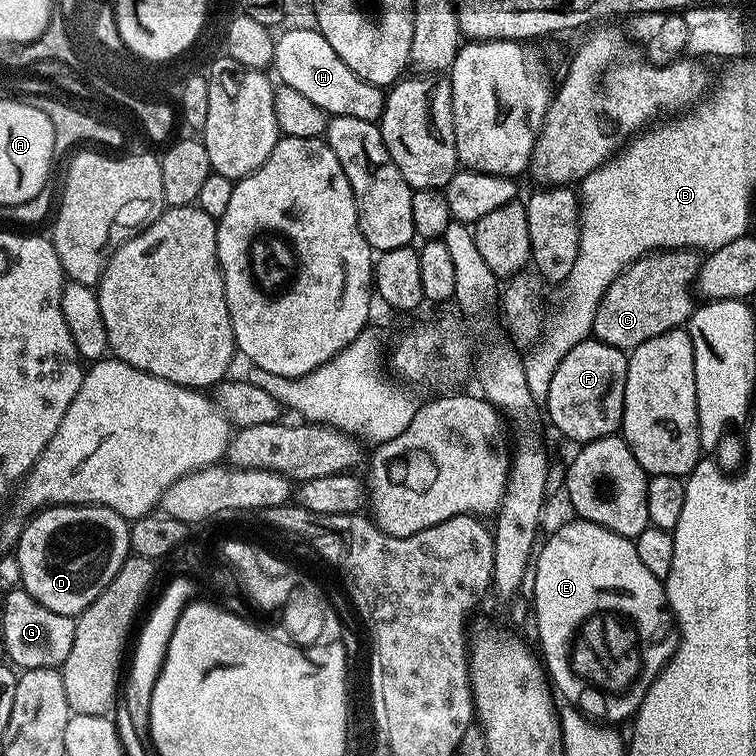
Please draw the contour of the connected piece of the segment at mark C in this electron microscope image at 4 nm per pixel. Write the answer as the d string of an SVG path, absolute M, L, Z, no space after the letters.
M664 250L632 261L602 294L592 322L592 336L603 344L631 350L671 328L687 325L694 311L688 288L690 292L700 262L701 257L692 250Z

